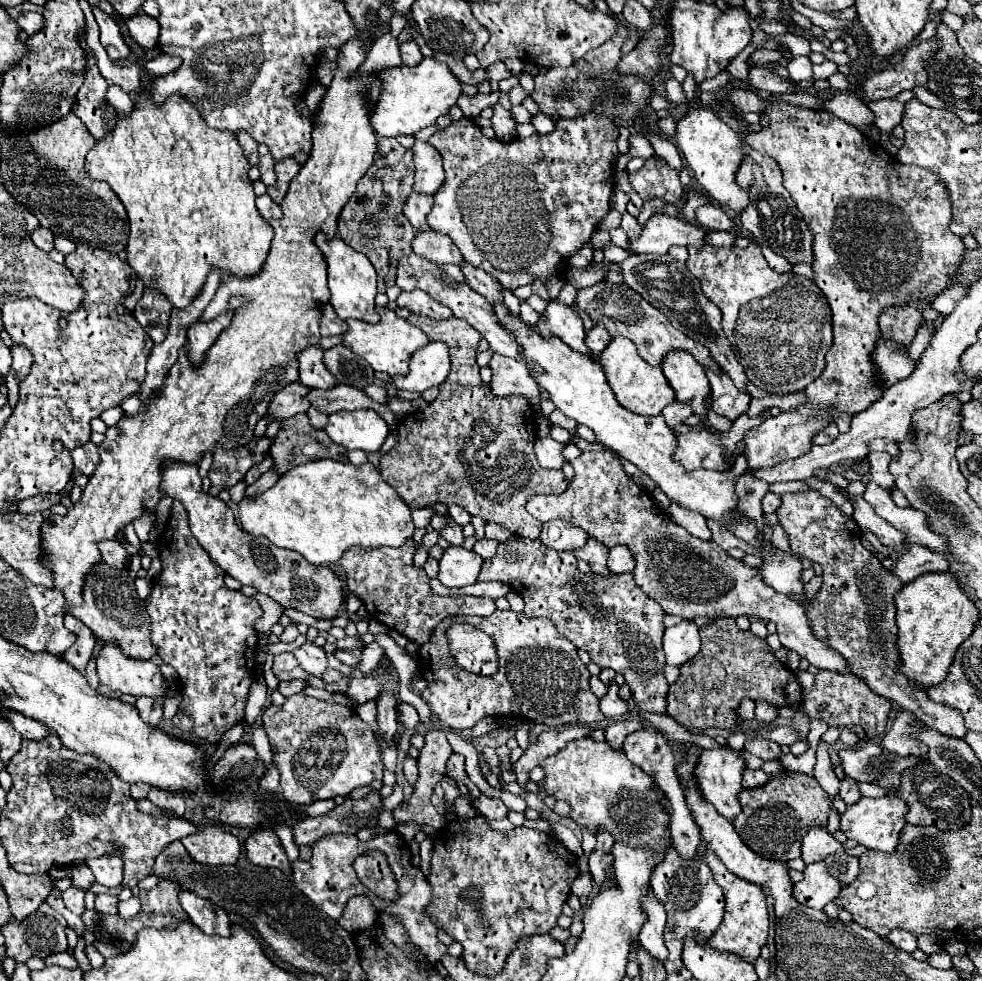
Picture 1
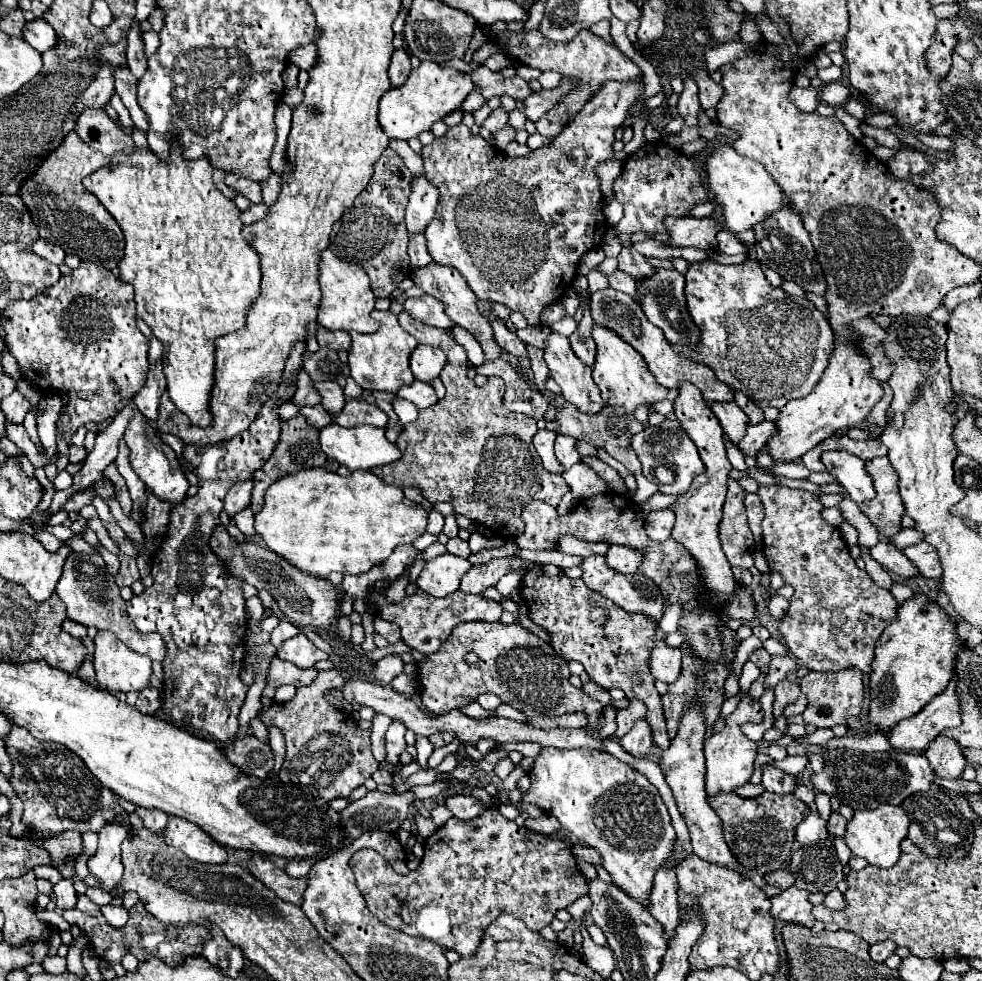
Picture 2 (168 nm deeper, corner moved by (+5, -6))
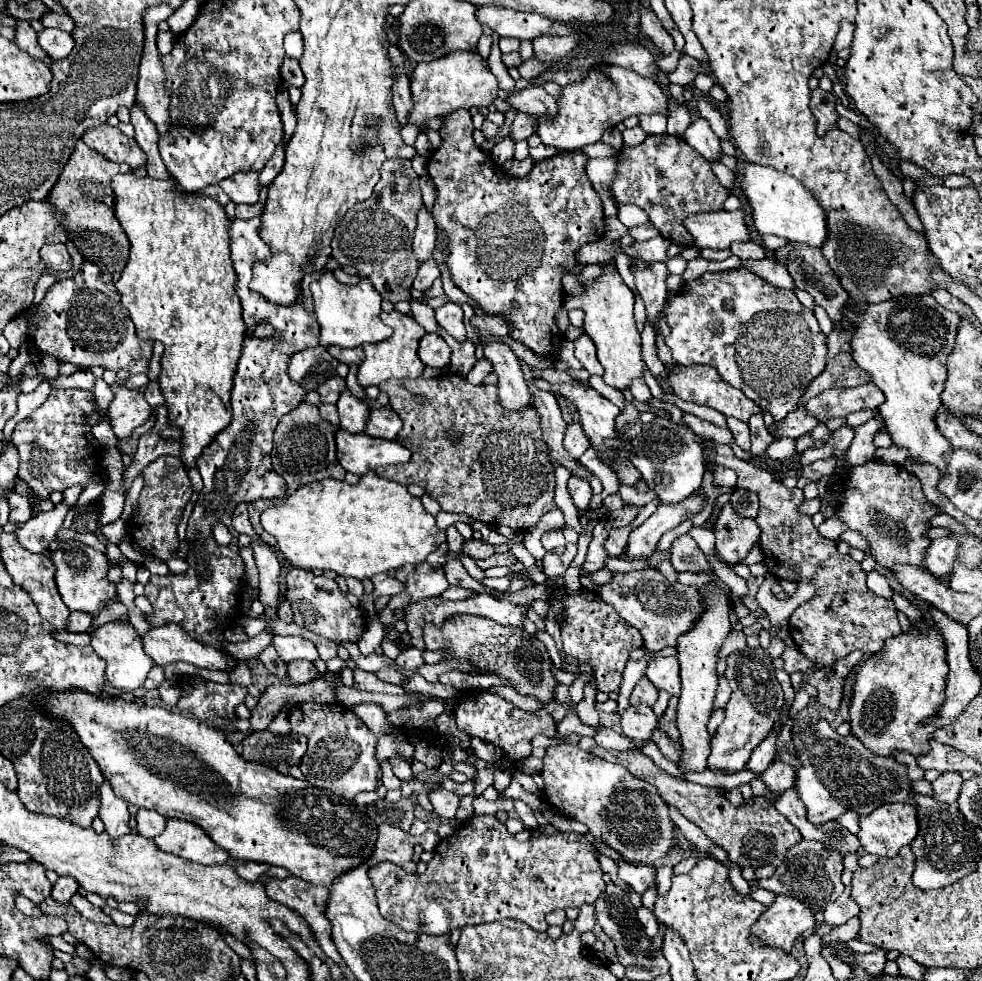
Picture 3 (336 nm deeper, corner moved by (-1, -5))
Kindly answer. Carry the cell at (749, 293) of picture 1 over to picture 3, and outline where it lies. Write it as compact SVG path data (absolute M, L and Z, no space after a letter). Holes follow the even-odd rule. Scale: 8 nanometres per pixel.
M744 267L706 273L696 281L684 283L680 295L670 299L666 319L672 333L664 341L672 349L672 359L676 363L716 367L728 385L740 389L762 411L770 411L776 421L800 407L800 399L810 381L826 369L826 335L822 333L814 311L804 307L792 291L774 287Z

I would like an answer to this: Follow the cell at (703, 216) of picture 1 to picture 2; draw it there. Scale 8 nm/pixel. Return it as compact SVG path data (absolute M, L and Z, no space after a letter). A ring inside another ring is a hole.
M722 230L718 242L718 250L724 254L748 254L748 248L736 238L736 234L730 234L730 230Z

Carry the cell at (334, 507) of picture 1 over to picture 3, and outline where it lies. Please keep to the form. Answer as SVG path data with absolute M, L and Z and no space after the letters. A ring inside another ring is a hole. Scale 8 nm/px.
M374 471L362 475L356 485L348 485L346 481L338 479L324 479L302 485L290 497L286 497L284 503L264 509L260 519L264 531L276 539L278 549L294 567L308 571L332 569L342 577L356 579L370 579L376 573L384 573L392 567L398 569L408 563L418 565L432 551L436 551L442 541L446 541L446 533L438 529L436 519L424 511L422 501L410 495L406 485L378 477Z

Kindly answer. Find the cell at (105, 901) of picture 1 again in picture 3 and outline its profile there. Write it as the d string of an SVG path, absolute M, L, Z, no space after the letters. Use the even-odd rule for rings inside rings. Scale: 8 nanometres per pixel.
M76 893L76 895L70 899L70 903L74 905L74 909L76 909L82 917L86 917L86 919L90 919L90 921L94 921L94 923L110 923L110 921L112 921L102 909L94 907L94 905L92 905L84 895L80 895L80 893Z

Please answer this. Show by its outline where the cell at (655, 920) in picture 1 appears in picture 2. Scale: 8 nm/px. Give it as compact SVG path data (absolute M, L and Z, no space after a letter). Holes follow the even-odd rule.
M542 748L542 752L534 758L534 766L528 772L532 786L524 796L524 802L540 806L544 812L558 818L562 830L578 844L590 846L598 850L604 858L604 868L610 872L614 884L624 890L630 898L640 902L646 910L650 906L650 890L654 882L654 874L662 862L668 860L674 848L676 832L670 822L670 814L658 794L658 790L648 782L646 776L620 762L618 758L586 748L576 750L558 750L558 748Z

